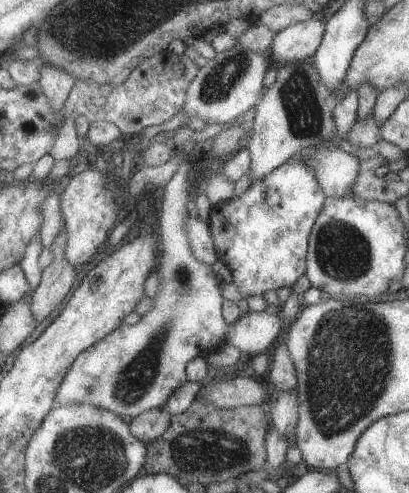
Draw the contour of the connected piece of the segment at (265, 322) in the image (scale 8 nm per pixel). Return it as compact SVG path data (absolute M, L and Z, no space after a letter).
M187 158L178 166L172 179L161 190L162 203L159 213L159 237L163 240L163 249L159 253L159 265L156 273L159 275L160 291L153 300L151 310L140 317L134 325L122 325L105 339L85 350L71 368L67 379L57 394L58 406L62 404L91 404L123 417L139 417L148 410L164 407L172 395L188 381L188 365L196 357L206 355L223 342L230 343L240 349L246 358L264 354L270 348L272 341L282 332L282 321L279 311L276 315L262 312L246 312L236 323L228 324L223 317L223 302L221 282L210 265L201 263L192 252L190 240L187 237L187 220L194 214L192 207L193 195L189 191L189 180L192 177L192 163Z

